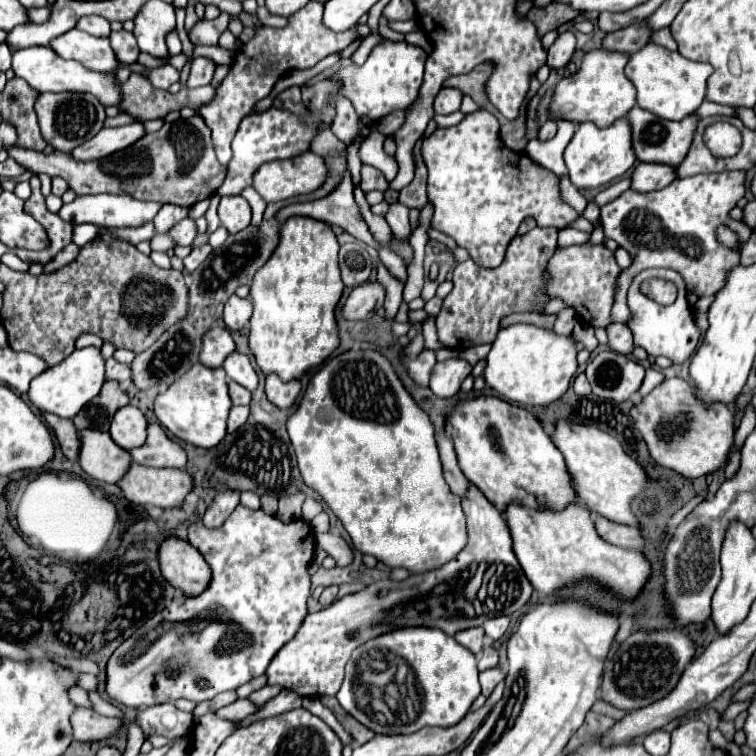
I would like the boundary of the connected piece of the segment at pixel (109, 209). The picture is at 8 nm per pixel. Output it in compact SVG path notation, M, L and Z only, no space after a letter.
M77 196L73 202L63 204L57 212L71 224L97 224L97 226L141 226L155 218L161 210L161 202L141 202L127 196Z

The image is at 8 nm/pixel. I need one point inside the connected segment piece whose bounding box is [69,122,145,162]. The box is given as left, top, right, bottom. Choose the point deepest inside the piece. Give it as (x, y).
(109, 140)

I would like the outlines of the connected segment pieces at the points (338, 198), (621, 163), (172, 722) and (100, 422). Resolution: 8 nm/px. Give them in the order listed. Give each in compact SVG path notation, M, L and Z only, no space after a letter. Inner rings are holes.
M349 168L341 176L341 182L335 186L335 190L329 192L325 198L289 204L275 214L275 220L285 222L285 218L289 218L289 216L309 216L315 220L323 220L331 226L341 226L351 236L355 236L355 238L367 242L369 246L377 248L361 212L359 212L359 206L353 198Z
M619 118L611 128L595 128L591 122L579 124L575 136L565 148L565 166L569 170L571 182L579 190L599 188L609 184L621 178L629 168L633 168L635 162L637 158L631 150L631 128L627 126L625 118Z
M157 704L151 708L137 710L135 722L141 726L145 736L167 736L169 740L185 736L193 728L193 716L175 708L175 704Z
M105 382L101 392L73 418L75 426L79 430L101 430L107 432L113 414L121 408L127 406L129 398L123 390L119 390L117 382Z

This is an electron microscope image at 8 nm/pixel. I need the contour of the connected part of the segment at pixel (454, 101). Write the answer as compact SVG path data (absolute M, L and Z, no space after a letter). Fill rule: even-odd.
M441 88L439 94L435 96L435 114L451 114L451 112L457 112L459 106L461 106L461 98L463 98L463 92L457 90L457 88Z

